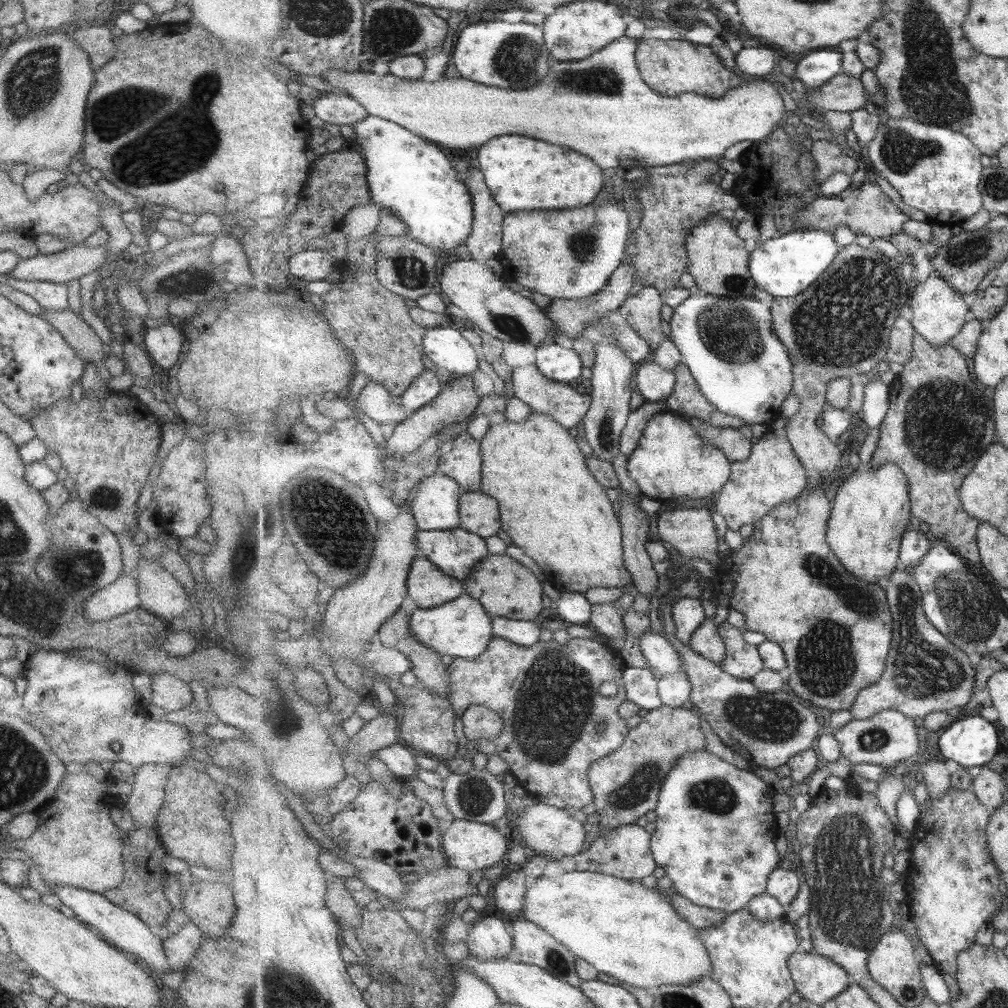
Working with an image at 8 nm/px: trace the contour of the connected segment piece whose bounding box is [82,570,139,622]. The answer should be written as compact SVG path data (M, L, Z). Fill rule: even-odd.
M136 572L122 573L109 586L94 592L83 602L84 616L97 622L111 619L117 615L125 615L139 606L136 593Z

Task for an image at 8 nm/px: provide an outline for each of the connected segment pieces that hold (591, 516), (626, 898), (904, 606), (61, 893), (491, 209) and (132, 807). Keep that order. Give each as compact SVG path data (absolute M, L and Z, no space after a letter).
M532 410L532 413L523 422L513 422L508 418L500 423L491 424L485 438L481 441L483 451L483 472L481 491L489 496L495 497L500 504L502 516L502 530L513 540L514 544L521 548L534 562L543 570L547 580L562 590L585 593L591 588L617 588L632 584L633 576L627 570L626 560L624 559L624 534L622 524L618 515L617 504L609 500L606 488L601 486L593 477L586 462L586 456L577 447L577 439L569 434L568 428L561 424L555 417L548 414L539 414Z
M569 871L561 878L539 877L531 881L520 917L545 928L576 957L591 962L599 972L634 987L653 990L666 984L691 984L705 975L710 976L712 971L710 953L703 938L699 937L700 930L692 928L679 916L668 895L645 887L640 881L631 882L622 877L590 871Z
M898 567L888 582L886 591L894 616L892 647L882 679L864 688L852 706L854 718L867 720L884 710L896 710L915 720L937 711L973 706L976 663L928 619L923 610L922 589L912 574Z
M51 885L52 894L71 909L73 917L82 922L86 927L90 927L104 942L112 945L122 953L131 953L145 962L152 970L159 972L170 972L163 953L163 944L158 936L153 936L142 920L138 916L127 912L122 906L117 906L109 902L102 894L91 892L74 886Z
M470 168L471 176L465 178L474 199L474 227L466 240L472 259L483 262L498 259L503 248L504 220L508 215L485 184L485 176L479 168Z
M147 763L135 768L131 793L127 801L120 803L131 816L133 831L141 827L155 829L154 822L163 804L171 767L168 764Z

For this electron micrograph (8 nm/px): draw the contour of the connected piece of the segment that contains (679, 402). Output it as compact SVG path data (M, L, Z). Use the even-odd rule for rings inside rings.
M680 363L674 370L677 386L666 401L671 412L682 414L686 418L699 418L719 428L741 428L746 422L742 418L725 414L708 400L692 376L691 369Z

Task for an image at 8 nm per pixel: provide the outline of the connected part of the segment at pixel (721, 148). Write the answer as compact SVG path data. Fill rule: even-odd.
M624 36L622 39L608 44L603 50L596 52L593 56L585 60L561 62L561 64L559 64L559 62L553 62L547 78L545 78L543 82L540 82L537 88L521 90L521 92L519 92L519 90L503 89L481 84L479 81L469 80L463 76L450 79L443 76L432 83L423 81L422 79L407 80L406 78L393 76L390 73L388 75L379 76L373 73L372 70L349 72L343 69L329 69L319 76L326 80L333 88L339 88L341 93L345 93L357 100L357 102L360 102L371 116L375 115L383 117L385 120L394 120L396 124L402 125L404 128L409 129L410 132L418 134L435 144L437 144L437 142L439 142L439 144L443 142L443 146L449 146L449 148L479 148L479 146L487 144L491 138L505 136L505 134L521 134L521 136L539 136L539 140L551 140L551 144L571 146L571 148L575 148L577 152L583 152L583 154L591 156L595 162L599 162L599 140L601 140L601 158L607 158L607 162L603 162L603 168L618 168L619 170L625 170L635 166L643 168L651 166L671 166L687 163L692 160L716 160L718 156L725 154L725 150L727 150L729 146L733 146L733 144L737 144L737 142L743 142L743 140L750 140L751 142L763 141L769 138L772 133L776 133L777 122L781 120L781 116L783 116L783 112L785 112L785 102L783 102L783 98L779 95L779 92L775 91L773 84L765 82L767 78L762 79L762 77L746 76L747 81L745 84L741 84L739 88L730 90L723 98L701 96L693 92L686 92L678 97L665 96L662 93L655 92L654 89L643 80L642 72L639 70L636 60L636 52L640 41L641 38L630 39Z

